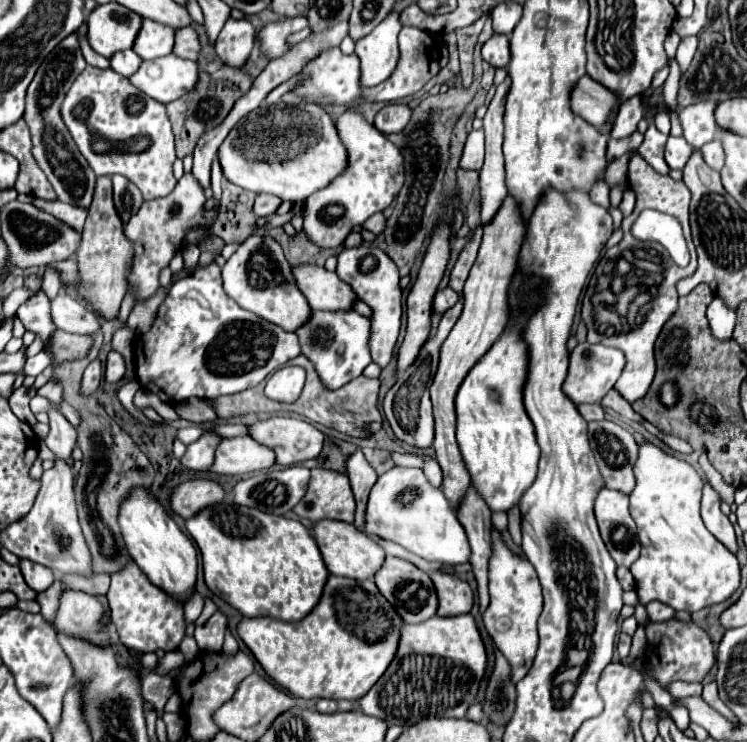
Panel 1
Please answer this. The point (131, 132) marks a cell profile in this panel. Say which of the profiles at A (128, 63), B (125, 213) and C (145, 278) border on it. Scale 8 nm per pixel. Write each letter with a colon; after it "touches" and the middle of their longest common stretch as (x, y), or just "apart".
A: touches (118, 73)
B: touches (131, 182)
C: touches (162, 196)

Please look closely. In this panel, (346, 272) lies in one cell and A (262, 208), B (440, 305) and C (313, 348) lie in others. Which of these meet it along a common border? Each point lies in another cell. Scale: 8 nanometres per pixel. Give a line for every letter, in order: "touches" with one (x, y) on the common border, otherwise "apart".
A: apart
B: apart
C: touches (369, 339)

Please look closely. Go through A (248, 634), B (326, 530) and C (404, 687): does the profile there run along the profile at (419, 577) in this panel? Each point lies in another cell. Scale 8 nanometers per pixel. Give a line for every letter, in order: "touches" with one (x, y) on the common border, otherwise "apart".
A: touches (389, 601)
B: touches (381, 566)
C: touches (421, 622)

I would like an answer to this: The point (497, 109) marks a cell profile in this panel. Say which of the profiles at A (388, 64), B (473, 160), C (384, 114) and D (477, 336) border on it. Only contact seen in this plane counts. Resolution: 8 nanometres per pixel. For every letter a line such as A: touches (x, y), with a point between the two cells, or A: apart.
A: apart
B: touches (484, 149)
C: apart
D: touches (496, 214)

